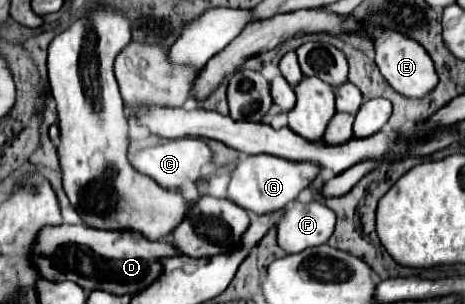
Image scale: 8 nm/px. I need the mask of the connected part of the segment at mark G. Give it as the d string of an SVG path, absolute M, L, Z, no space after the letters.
M247 154L237 162L237 168L227 188L227 196L245 210L251 210L255 214L269 214L283 210L289 202L293 202L317 174L319 166L313 166L311 162L291 162L269 154Z

